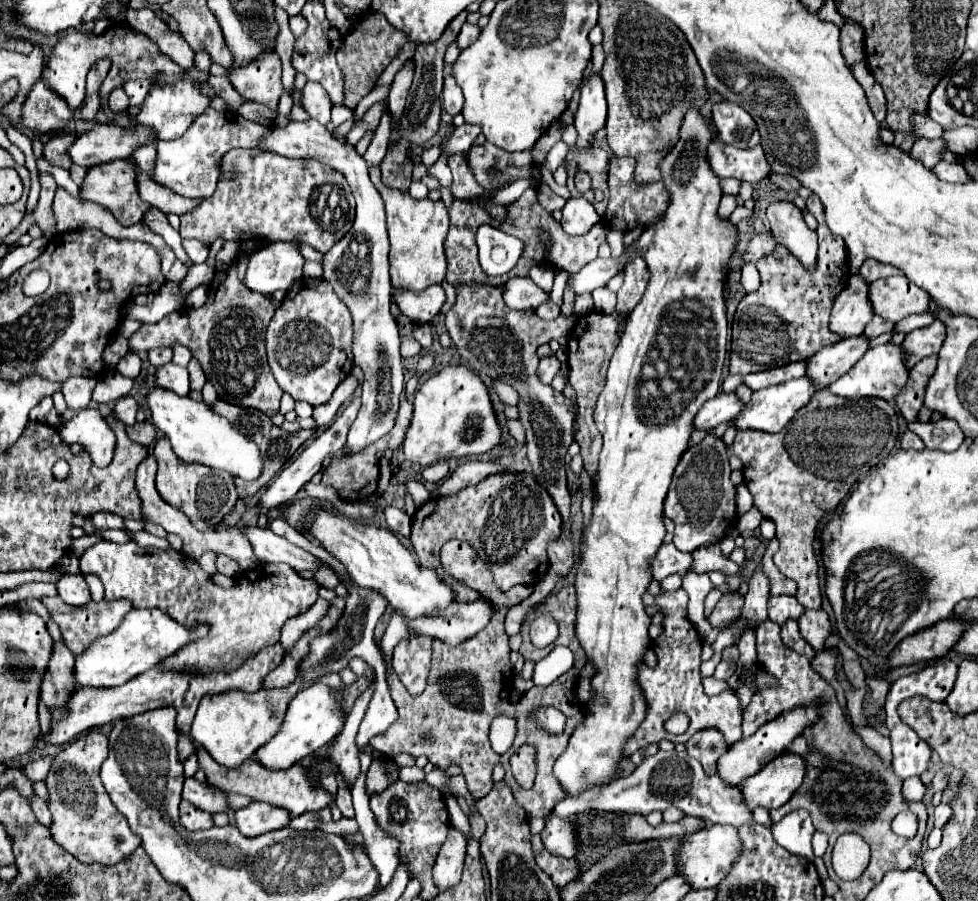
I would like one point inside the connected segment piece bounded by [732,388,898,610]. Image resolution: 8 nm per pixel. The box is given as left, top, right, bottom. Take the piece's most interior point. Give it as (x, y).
(797, 476)

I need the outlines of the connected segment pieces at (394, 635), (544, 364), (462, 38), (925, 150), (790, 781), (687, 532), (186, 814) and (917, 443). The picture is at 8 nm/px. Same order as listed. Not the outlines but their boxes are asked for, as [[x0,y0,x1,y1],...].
[[380,612,416,664],[538,354,560,384],[458,22,482,48],[910,138,948,168],[740,752,806,808],[664,434,736,552],[180,800,214,830],[902,430,924,450]]

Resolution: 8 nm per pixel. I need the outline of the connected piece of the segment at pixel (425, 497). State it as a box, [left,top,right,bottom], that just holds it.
[406,480,430,506]

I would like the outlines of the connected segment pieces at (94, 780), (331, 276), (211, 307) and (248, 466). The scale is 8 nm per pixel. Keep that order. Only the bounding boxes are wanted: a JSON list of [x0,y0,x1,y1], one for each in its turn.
[[44,732,140,864],[260,118,404,454],[128,240,284,416],[144,386,262,480]]

